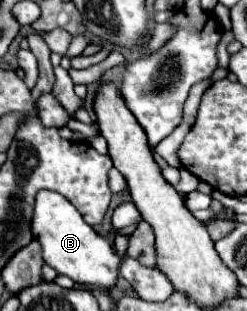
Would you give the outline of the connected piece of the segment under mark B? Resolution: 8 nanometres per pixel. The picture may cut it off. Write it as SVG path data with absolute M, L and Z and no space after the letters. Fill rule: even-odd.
M43 190L37 194L35 214L31 222L31 230L35 240L43 246L43 258L49 266L53 266L59 274L69 276L77 284L85 286L99 286L99 288L113 288L117 284L121 256L115 254L113 246L107 238L99 236L77 212L77 208L61 198L57 192Z

